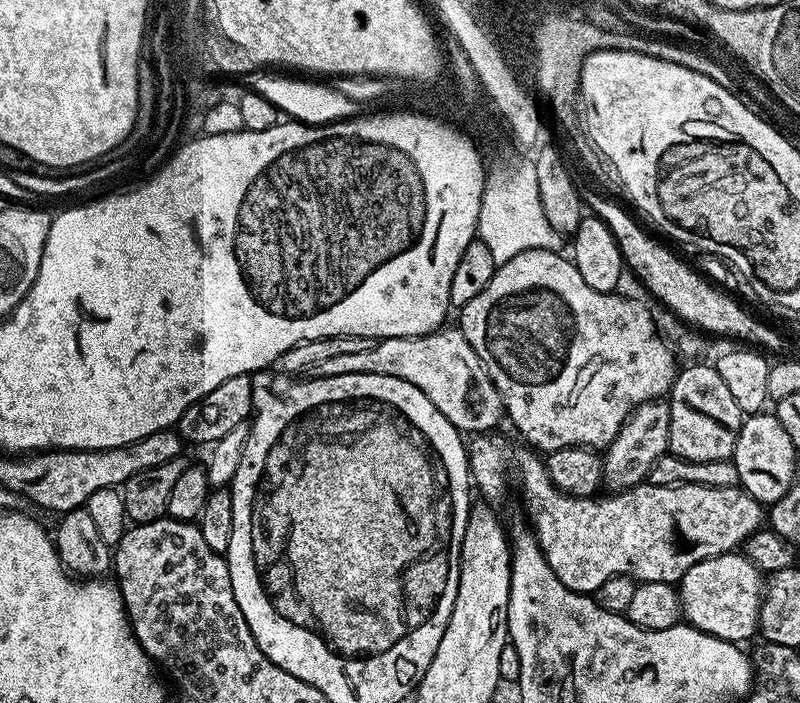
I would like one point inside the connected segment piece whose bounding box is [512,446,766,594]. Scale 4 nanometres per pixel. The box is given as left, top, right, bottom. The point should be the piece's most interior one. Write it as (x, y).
(651, 533)

